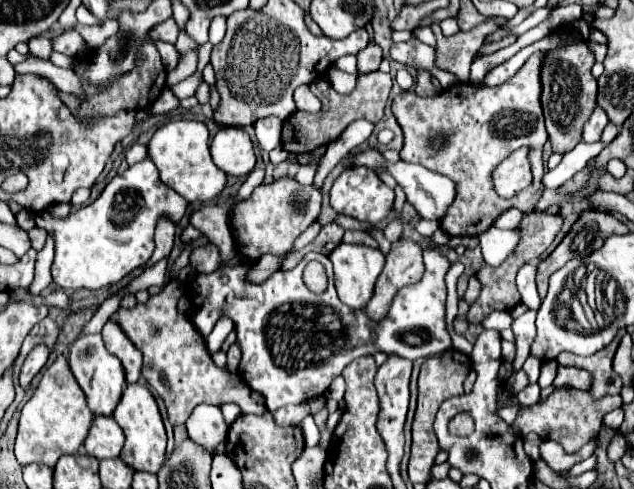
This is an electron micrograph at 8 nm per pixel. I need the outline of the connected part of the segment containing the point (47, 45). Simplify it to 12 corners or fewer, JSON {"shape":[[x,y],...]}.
{"shape":[[45,36],[32,38],[29,52],[49,60],[51,41]]}

